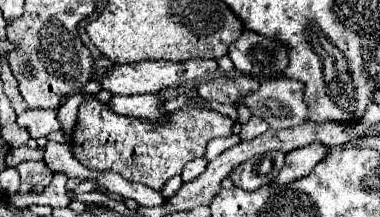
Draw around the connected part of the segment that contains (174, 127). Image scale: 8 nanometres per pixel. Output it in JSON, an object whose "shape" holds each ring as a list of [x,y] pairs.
{"shape":[[[86,95],[78,107],[78,123],[72,133],[72,153],[88,169],[116,171],[118,175],[122,175],[124,179],[128,179],[132,183],[144,183],[148,187],[154,187],[156,191],[162,191],[166,181],[172,179],[174,175],[180,175],[182,167],[188,161],[192,161],[196,157],[204,157],[206,145],[210,139],[232,135],[232,127],[234,127],[234,121],[230,117],[226,117],[218,111],[212,111],[212,109],[198,109],[198,107],[184,107],[184,109],[176,111],[172,115],[170,125],[154,125],[154,123],[146,123],[142,119],[118,115],[106,103],[98,101],[94,95]]]}

